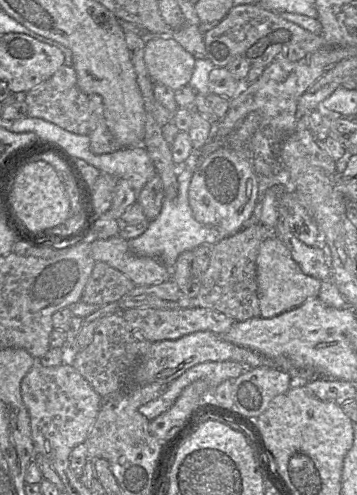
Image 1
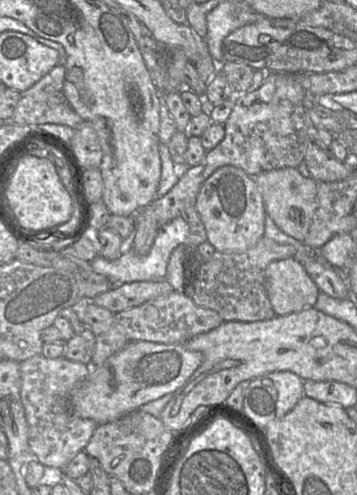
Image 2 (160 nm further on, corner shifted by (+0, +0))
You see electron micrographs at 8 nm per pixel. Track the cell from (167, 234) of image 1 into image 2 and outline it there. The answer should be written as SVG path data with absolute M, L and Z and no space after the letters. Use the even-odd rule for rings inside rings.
M176 217L170 222L160 226L157 236L149 253L145 256L135 254L132 250L123 253L116 260L107 260L101 256L90 261L92 269L107 277L113 284L124 284L139 281L159 281L166 277L169 259L173 250L181 244L188 243L189 225L181 217Z

